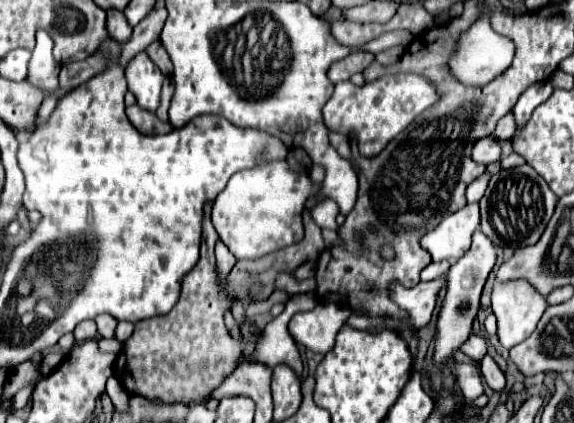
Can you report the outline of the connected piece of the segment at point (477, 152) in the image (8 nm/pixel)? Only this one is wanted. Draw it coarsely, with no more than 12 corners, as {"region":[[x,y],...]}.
{"region":[[493,136],[475,142],[471,156],[481,164],[499,162],[501,146]]}

